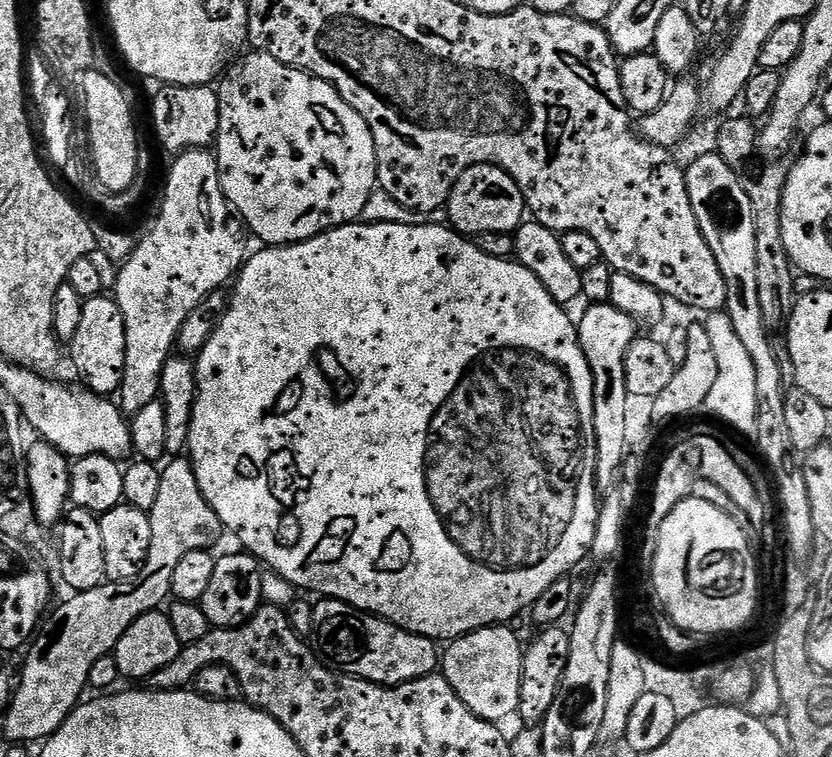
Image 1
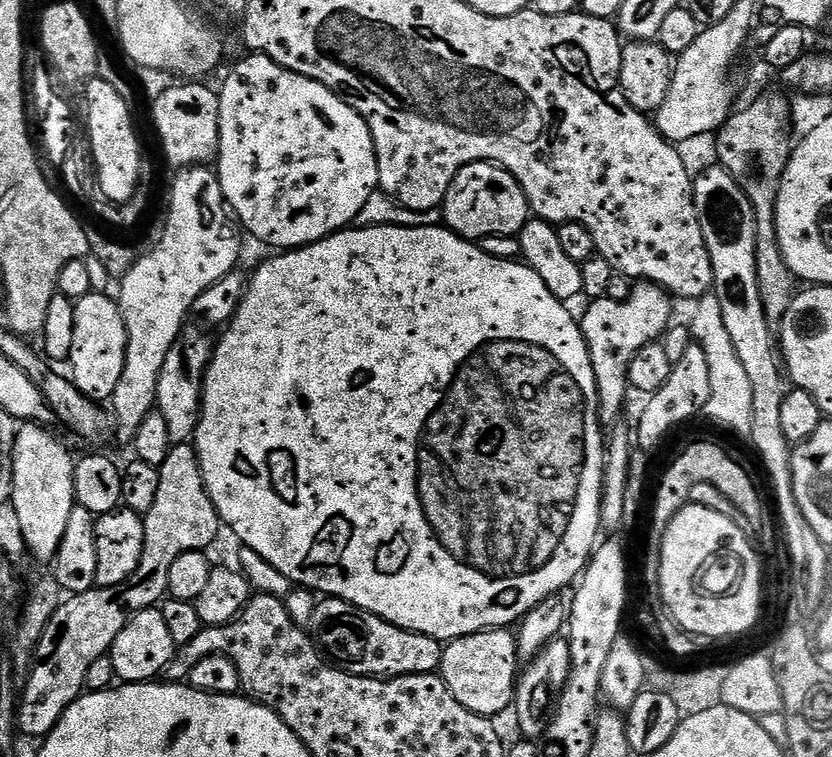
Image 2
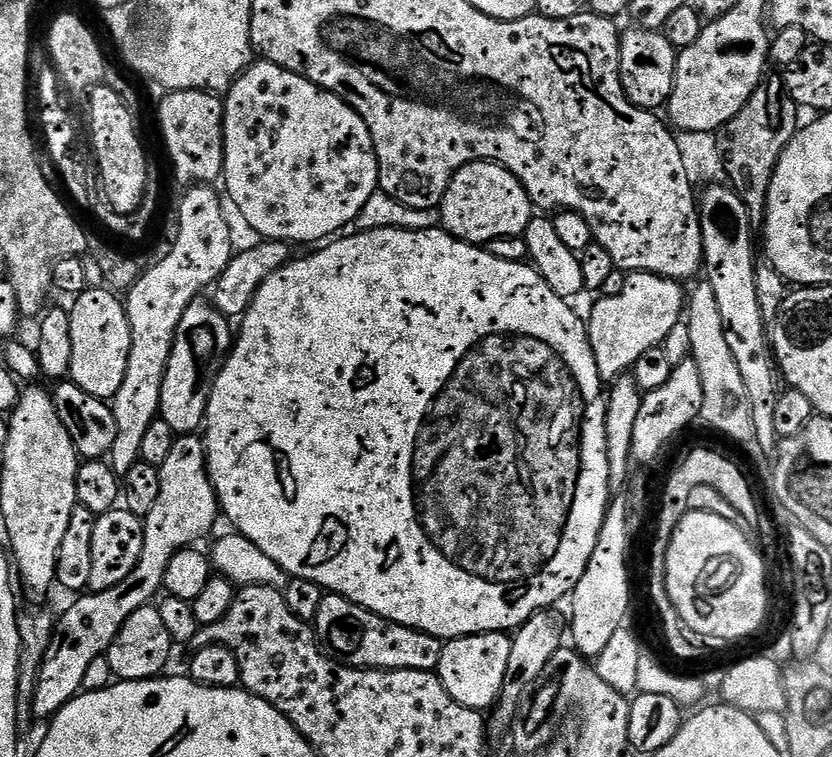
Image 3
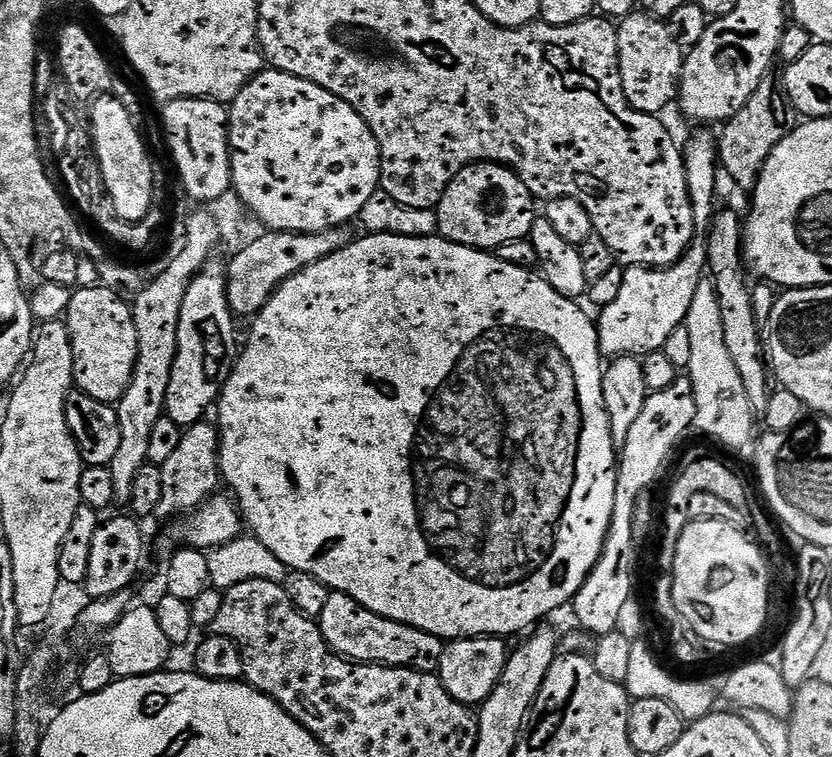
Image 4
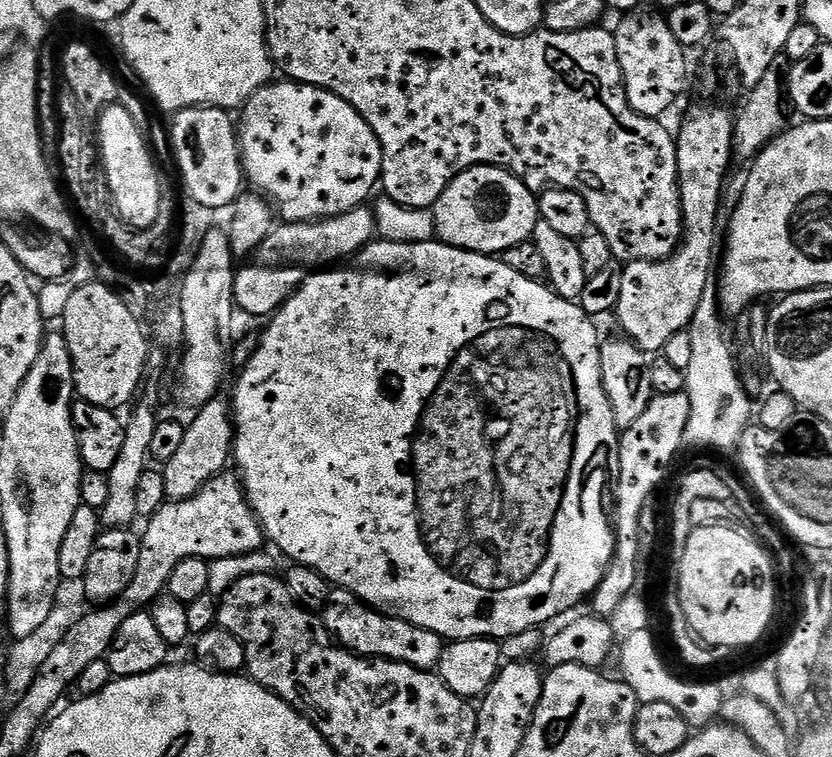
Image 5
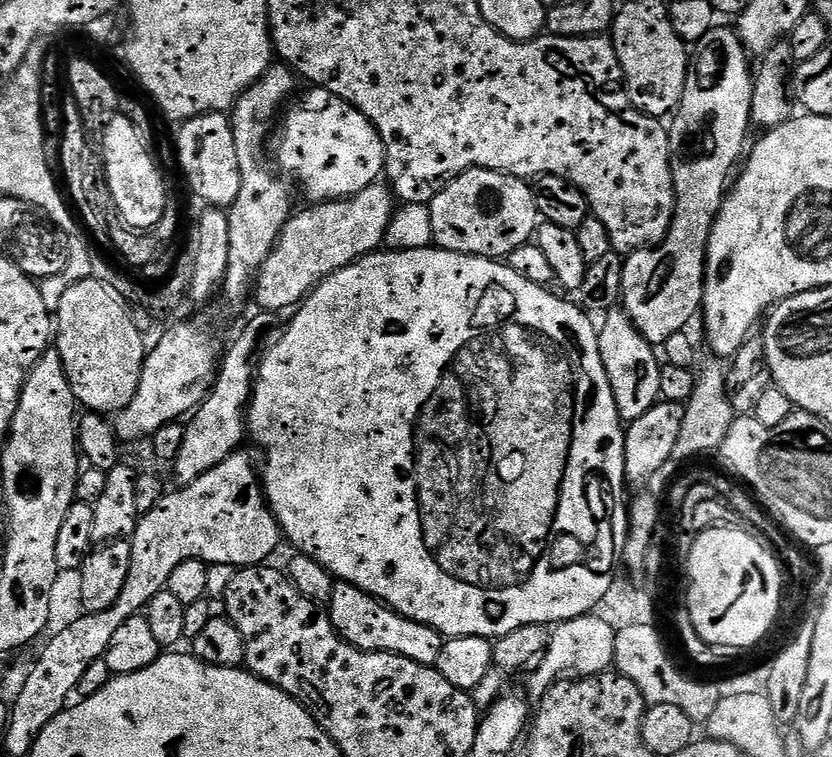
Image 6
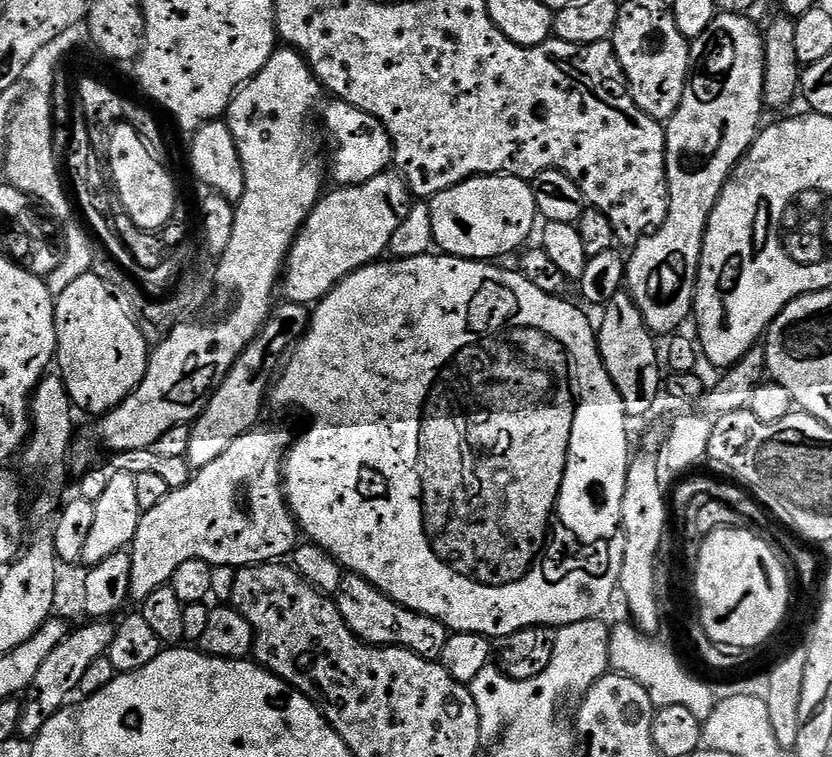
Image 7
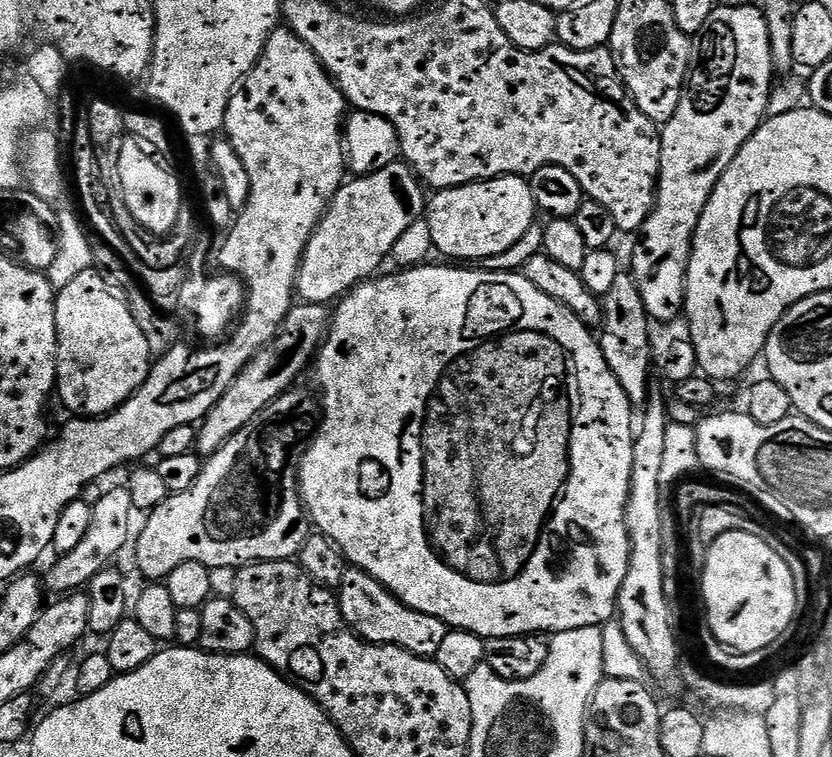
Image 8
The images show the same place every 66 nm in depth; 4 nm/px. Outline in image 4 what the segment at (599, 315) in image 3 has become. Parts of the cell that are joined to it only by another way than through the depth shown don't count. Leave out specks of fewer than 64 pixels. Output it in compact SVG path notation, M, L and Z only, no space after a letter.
M704 130L700 140L692 140L683 145L684 169L686 170L686 186L690 190L690 202L694 210L694 222L696 223L697 238L692 241L685 256L668 268L624 268L622 288L614 302L610 302L602 308L600 320L598 316L598 331L600 334L600 350L605 357L619 358L621 356L634 356L643 358L652 352L663 349L666 338L674 334L683 325L690 310L690 302L694 299L695 291L698 290L699 282L706 276L708 267L708 231L712 228L712 218L718 211L716 205L716 172L718 173L718 144L711 136L711 131Z

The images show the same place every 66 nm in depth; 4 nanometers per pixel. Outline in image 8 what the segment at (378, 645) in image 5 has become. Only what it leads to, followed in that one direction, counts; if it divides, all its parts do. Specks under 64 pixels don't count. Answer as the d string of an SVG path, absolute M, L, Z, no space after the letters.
M348 566L338 589L340 613L349 628L369 644L393 644L413 652L415 656L435 658L446 634L450 631L447 624L430 614L422 614L406 606L382 582L378 582L363 568Z

